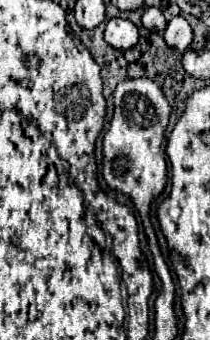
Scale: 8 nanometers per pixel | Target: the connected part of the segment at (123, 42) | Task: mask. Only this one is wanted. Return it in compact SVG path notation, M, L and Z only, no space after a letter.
M111 18L105 26L105 42L117 50L129 50L137 44L139 32L127 18Z

